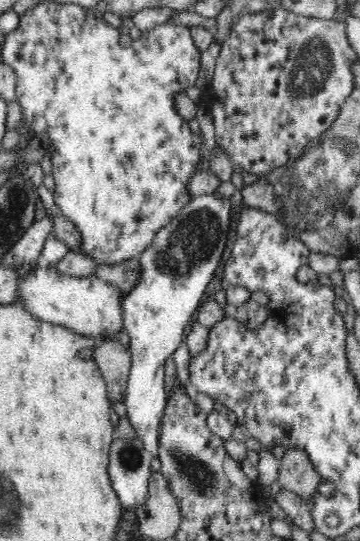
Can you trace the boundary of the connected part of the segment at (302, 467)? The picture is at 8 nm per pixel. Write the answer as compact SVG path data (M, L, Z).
M288 448L280 461L277 479L281 486L309 500L321 478L304 449Z

